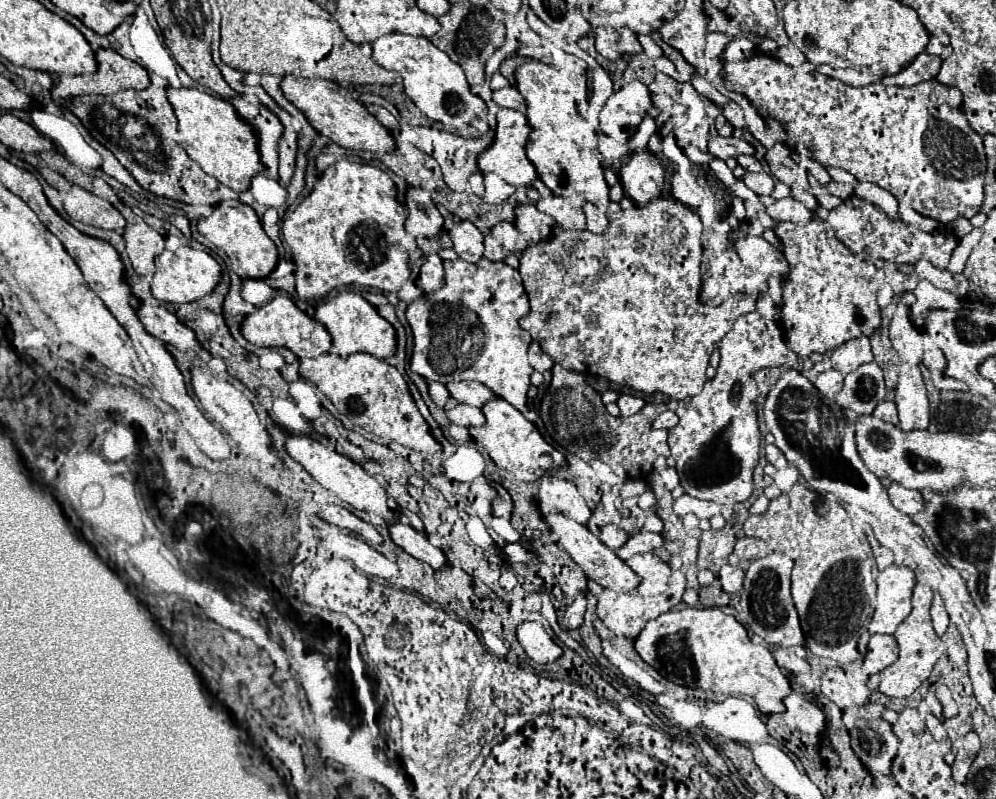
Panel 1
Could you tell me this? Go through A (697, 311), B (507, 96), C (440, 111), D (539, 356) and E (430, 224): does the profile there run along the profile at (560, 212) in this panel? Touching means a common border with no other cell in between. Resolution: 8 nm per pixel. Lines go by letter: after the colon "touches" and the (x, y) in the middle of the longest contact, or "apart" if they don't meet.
A: touches (569, 228)
B: apart
C: apart
D: apart
E: apart

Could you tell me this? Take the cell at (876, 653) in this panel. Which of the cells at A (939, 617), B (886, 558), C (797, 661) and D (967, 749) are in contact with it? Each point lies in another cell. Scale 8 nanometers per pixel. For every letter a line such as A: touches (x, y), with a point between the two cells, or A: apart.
A: apart
B: apart
C: apart
D: apart

